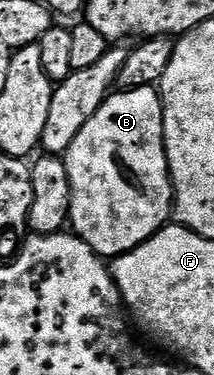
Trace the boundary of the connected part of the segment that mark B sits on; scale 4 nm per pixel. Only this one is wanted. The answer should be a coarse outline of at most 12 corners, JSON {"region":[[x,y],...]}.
{"region":[[155,86],[66,152],[70,229],[114,260],[172,221]]}

